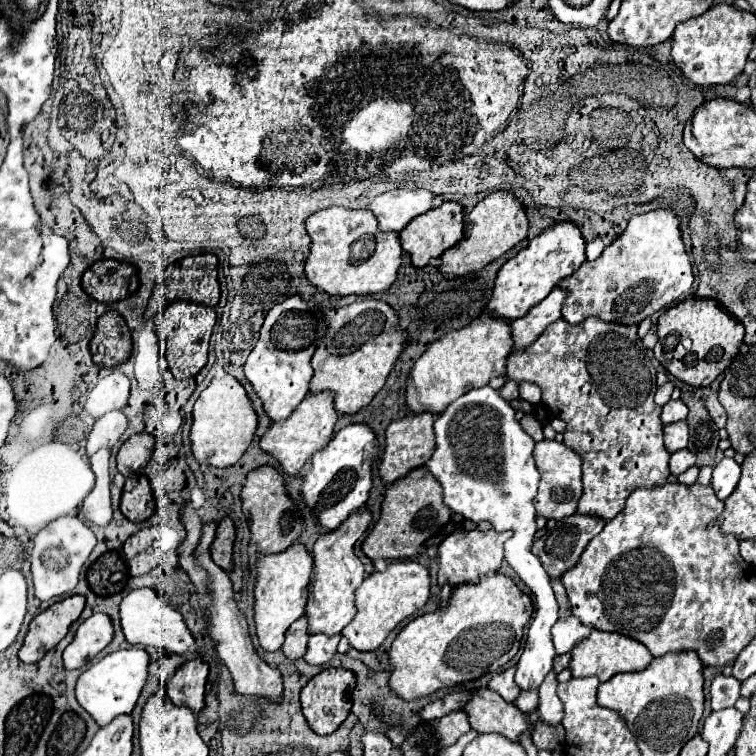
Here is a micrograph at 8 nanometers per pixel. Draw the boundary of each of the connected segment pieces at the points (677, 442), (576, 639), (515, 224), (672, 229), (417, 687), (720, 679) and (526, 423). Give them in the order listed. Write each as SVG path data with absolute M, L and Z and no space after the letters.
M681 420L681 422L673 422L673 424L663 426L663 436L665 436L665 448L669 452L677 452L677 450L687 448L687 440L689 440L687 422Z
M575 616L567 620L557 620L553 626L553 644L557 654L565 654L573 650L573 644L579 644L583 638L587 638L593 630L585 624L581 624Z
M507 190L491 192L467 214L463 238L441 256L443 276L459 278L481 270L483 266L487 266L489 262L505 254L509 248L519 244L527 236L527 228L529 228L529 220L527 220L527 210L523 200Z
M657 208L633 216L629 228L609 244L597 260L581 264L569 278L559 282L559 286L569 290L561 312L571 324L579 324L587 316L601 316L607 322L639 324L653 312L673 306L679 302L679 296L693 286L693 270L683 244L679 216L673 208Z
M489 574L489 576L481 576L477 584L459 584L453 588L453 596L449 598L447 606L439 606L437 610L429 612L429 614L423 614L423 616L417 616L413 618L407 626L403 626L403 630L397 634L397 638L393 640L393 646L391 646L391 652L389 652L389 664L393 666L391 670L391 678L389 678L389 684L391 684L391 690L403 698L403 700L417 700L417 698L427 698L427 696L433 696L437 690L445 690L445 688L455 688L455 686L461 686L461 684L467 684L471 680L477 680L485 674L495 674L499 672L519 650L521 646L521 638L523 638L523 628L525 624L531 620L531 614L533 614L533 606L531 606L531 598L527 594L523 594L513 582L511 578L503 576L503 574Z
M717 674L711 684L711 708L721 710L725 706L735 706L739 698L739 688L741 682L737 678Z
M531 414L523 416L523 418L521 418L521 426L523 426L523 430L525 430L535 442L543 440L543 428L541 428L541 424L535 420L535 416L531 416Z

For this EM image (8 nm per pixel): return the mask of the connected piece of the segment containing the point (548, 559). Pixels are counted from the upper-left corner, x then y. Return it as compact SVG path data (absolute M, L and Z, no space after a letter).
M569 516L557 522L553 530L533 544L533 554L541 560L545 572L553 580L561 580L563 572L579 562L585 546L603 530L605 522L593 516Z

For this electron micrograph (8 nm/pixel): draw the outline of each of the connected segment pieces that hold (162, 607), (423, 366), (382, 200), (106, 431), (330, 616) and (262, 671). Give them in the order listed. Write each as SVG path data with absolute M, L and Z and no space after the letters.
M151 588L133 590L123 598L123 602L121 602L121 626L123 626L125 638L127 638L129 644L155 646L155 648L169 650L169 652L175 652L179 656L191 658L191 660L201 658L199 652L191 652L191 648L197 646L197 642L195 642L193 634L189 632L183 616L175 608L165 604L159 598L159 594Z
M497 316L475 318L471 324L435 340L415 362L411 368L411 378L407 380L407 406L413 414L423 410L443 412L443 408L463 396L463 392L487 386L495 376L505 376L505 360L511 352L513 340L507 320Z
M395 190L377 196L367 208L379 218L381 230L403 230L411 220L437 206L437 196L429 190Z
M117 410L101 416L87 438L87 456L93 456L99 448L111 450L119 442L125 428L127 428L127 418L123 412Z
M359 508L343 528L335 528L331 536L319 536L313 546L313 576L309 582L309 602L307 602L307 618L309 618L309 632L323 632L327 636L339 634L355 616L355 588L363 582L363 564L355 556L355 542L367 532L373 520L373 512L369 508Z
M207 522L203 524L203 536L201 542L195 548L195 564L199 564L211 584L207 584L207 590L211 592L211 608L207 608L207 630L209 630L209 638L215 642L217 654L223 660L223 664L229 668L233 682L235 682L235 690L239 694L259 694L259 696L269 696L271 700L279 702L281 692L283 692L283 682L281 682L281 674L279 670L271 668L255 650L253 640L249 636L249 628L247 628L247 620L243 616L243 612L237 608L235 602L235 592L233 592L233 582L229 578L229 574L219 568L213 560L211 560L211 544L215 540L215 528L219 526L219 522Z

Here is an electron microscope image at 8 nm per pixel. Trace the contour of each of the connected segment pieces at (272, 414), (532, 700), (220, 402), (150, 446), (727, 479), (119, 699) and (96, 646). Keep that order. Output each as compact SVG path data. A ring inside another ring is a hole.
M301 294L285 298L281 304L275 304L261 326L261 336L257 346L251 350L245 362L245 376L253 384L255 392L263 400L265 412L271 420L279 422L293 414L301 400L309 394L309 382L313 378L311 356L319 346L319 340L325 336L329 324L325 314L309 312L309 302Z
M535 690L535 692L521 692L519 698L517 698L513 704L515 704L519 710L523 710L523 712L535 712L535 710L537 710L537 704L539 704L537 692L539 692L539 690Z
M229 374L213 378L193 406L193 426L191 426L193 456L199 464L229 468L245 454L255 436L255 430L257 430L257 412L241 382Z
M135 434L131 436L117 454L117 470L127 478L135 472L143 470L153 456L155 450L155 436L153 434Z
M723 458L715 468L713 468L713 480L711 486L717 494L719 500L725 500L737 486L741 476L741 466L733 458Z
M129 648L107 654L97 664L89 666L77 680L77 700L79 704L97 720L99 726L105 726L119 714L131 714L135 708L135 702L147 684L151 672L149 672L149 652L145 648Z
M93 614L87 618L63 652L65 668L75 670L87 666L113 640L113 634L113 622L107 614Z

